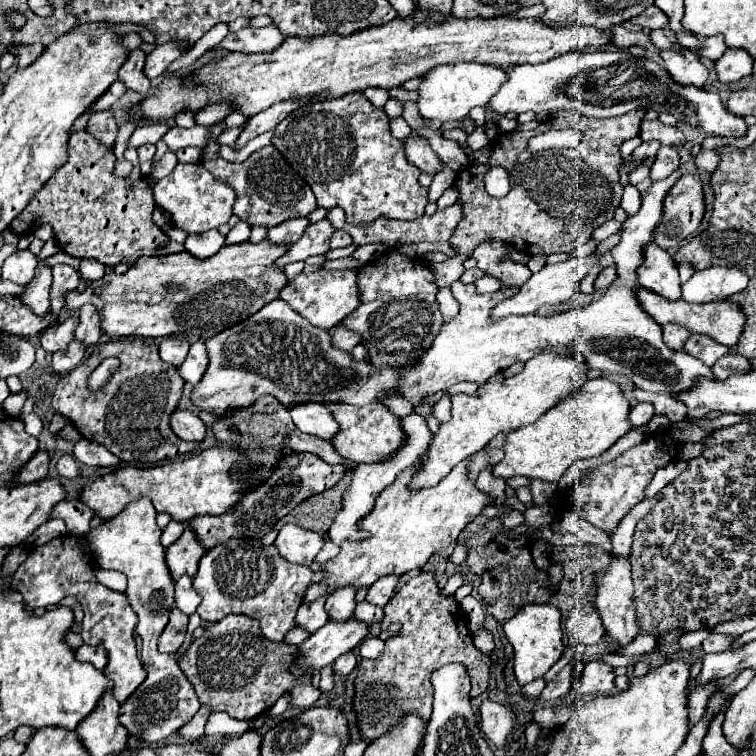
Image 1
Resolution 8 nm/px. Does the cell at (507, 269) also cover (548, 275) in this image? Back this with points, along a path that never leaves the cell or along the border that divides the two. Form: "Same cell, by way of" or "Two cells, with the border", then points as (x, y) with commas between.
Two cells, with the border (517, 290), (521, 288), (521, 286), (523, 286), (523, 284), (525, 284), (525, 282), (529, 280), (529, 278), (531, 278), (532, 273)

